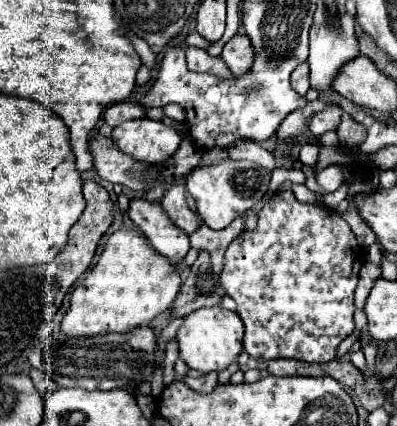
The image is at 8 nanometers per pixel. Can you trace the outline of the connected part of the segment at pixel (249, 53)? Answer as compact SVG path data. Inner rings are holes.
M235 35L221 53L221 59L227 63L227 67L235 77L241 77L251 69L253 57L255 57L255 51L247 35Z

